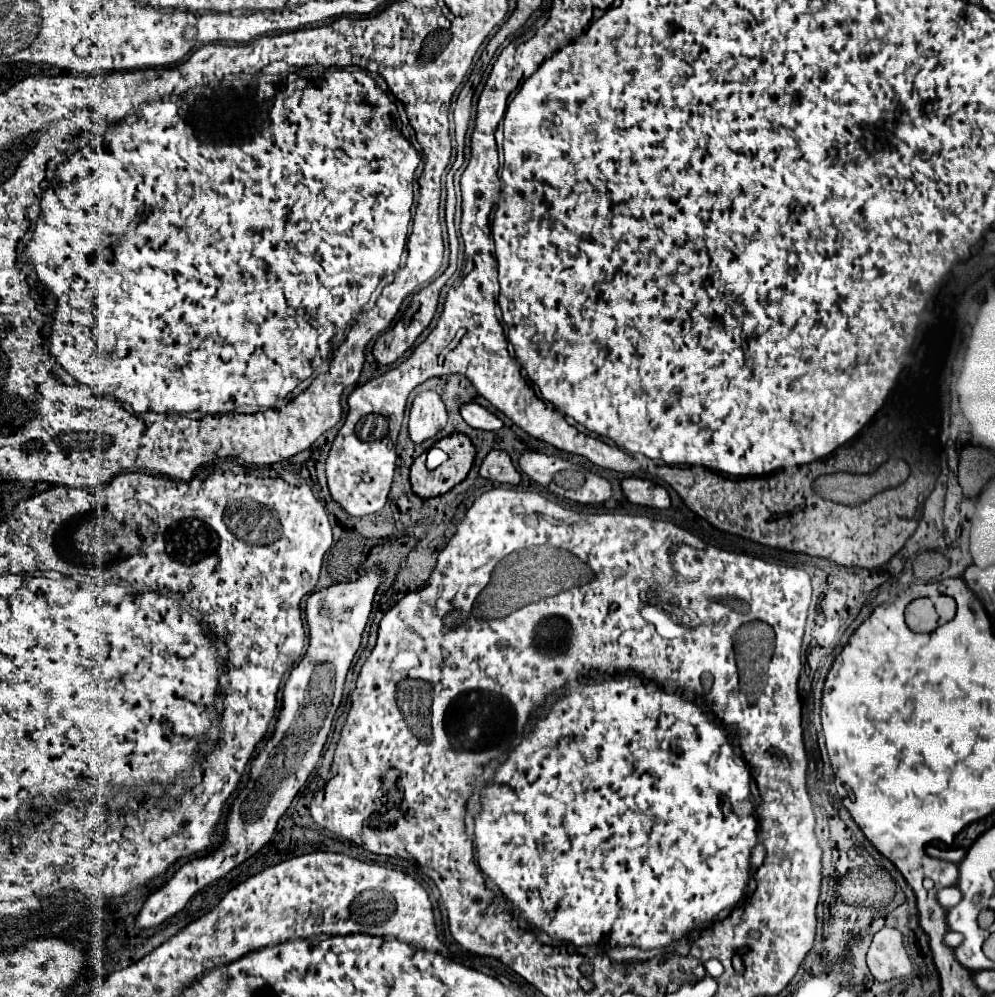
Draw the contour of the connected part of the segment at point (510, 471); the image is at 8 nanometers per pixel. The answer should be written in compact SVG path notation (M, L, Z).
M491 451L483 459L483 463L479 467L479 475L483 479L495 481L495 483L507 483L507 485L519 485L521 483L521 475L513 467L511 457L505 451Z

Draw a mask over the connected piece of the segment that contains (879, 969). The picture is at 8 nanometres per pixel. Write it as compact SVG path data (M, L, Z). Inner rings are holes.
M885 926L875 934L867 951L867 965L871 975L879 981L911 975L913 967L899 930Z

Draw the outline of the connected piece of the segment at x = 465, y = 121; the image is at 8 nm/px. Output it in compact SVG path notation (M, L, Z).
M458 98L453 116L455 135L457 135L457 159L455 159L453 167L451 167L453 171L449 173L449 183L451 183L451 179L453 179L453 173L463 165L463 141L465 141L465 133L467 133L469 121L471 121L471 100Z

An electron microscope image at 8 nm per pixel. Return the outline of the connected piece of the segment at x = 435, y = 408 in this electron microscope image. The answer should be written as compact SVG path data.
M423 391L415 397L409 413L409 437L413 443L423 443L435 437L447 423L447 411L435 391Z

